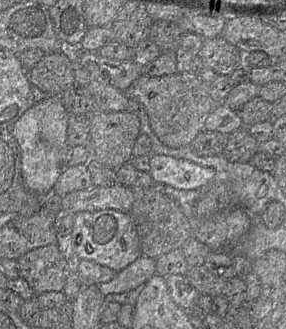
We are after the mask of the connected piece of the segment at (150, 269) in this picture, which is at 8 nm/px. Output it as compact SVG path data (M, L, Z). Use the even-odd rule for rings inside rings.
M140 255L133 263L119 271L110 282L98 285L100 292L109 294L124 293L137 288L156 274L156 259Z

